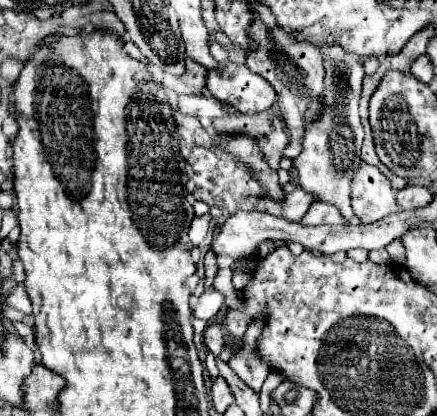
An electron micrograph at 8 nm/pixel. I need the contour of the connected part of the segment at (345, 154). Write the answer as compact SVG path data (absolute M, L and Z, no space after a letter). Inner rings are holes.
M339 45L329 49L321 49L325 57L325 83L327 89L323 93L325 113L305 129L303 151L293 161L299 173L299 185L309 193L315 201L325 201L335 205L345 219L353 217L351 209L351 181L361 165L361 143L363 143L363 125L359 119L359 95L363 81L361 59L345 53Z

